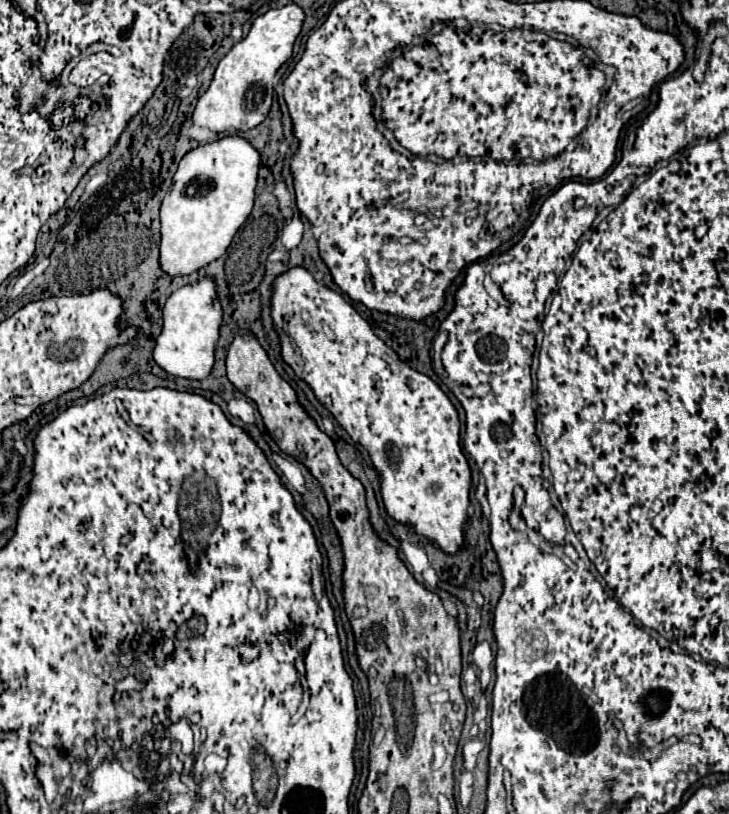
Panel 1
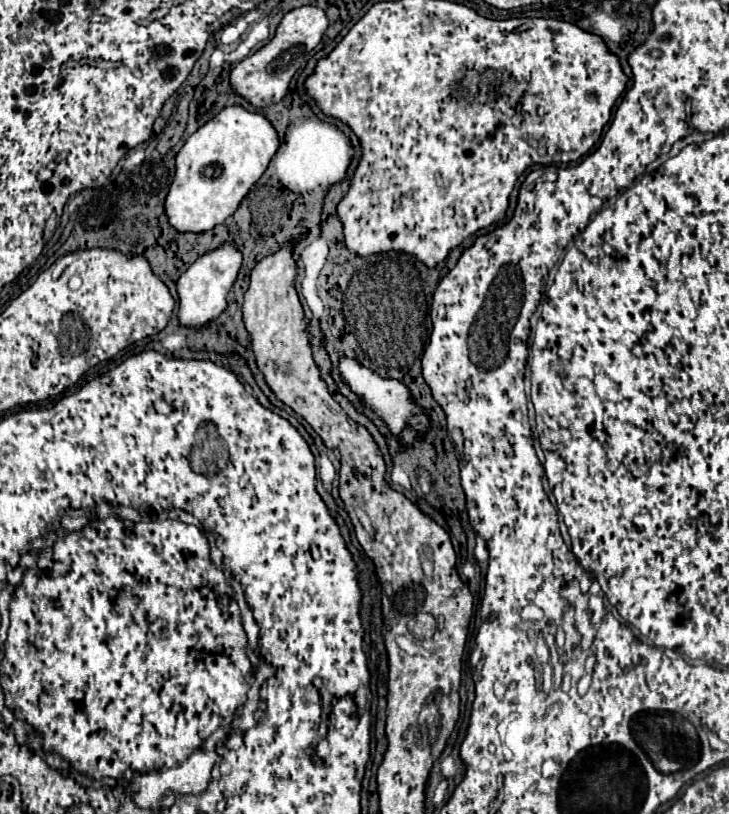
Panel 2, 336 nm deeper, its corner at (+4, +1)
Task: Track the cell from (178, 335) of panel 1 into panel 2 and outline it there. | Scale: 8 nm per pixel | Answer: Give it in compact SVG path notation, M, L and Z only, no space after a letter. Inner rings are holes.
M225 242L217 246L215 250L199 256L177 280L177 292L179 292L179 322L183 326L195 326L201 328L213 318L217 318L227 308L227 296L229 290L239 274L243 262L243 254L233 244Z

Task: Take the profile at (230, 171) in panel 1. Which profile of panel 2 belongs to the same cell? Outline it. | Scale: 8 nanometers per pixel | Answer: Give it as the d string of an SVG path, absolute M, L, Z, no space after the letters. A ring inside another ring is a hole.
M227 106L215 114L207 124L203 124L195 134L187 138L183 148L177 152L175 180L169 188L165 200L165 212L173 228L179 232L205 232L217 224L223 224L251 190L255 180L259 180L279 150L279 136L273 124L259 112L249 112L243 106Z

